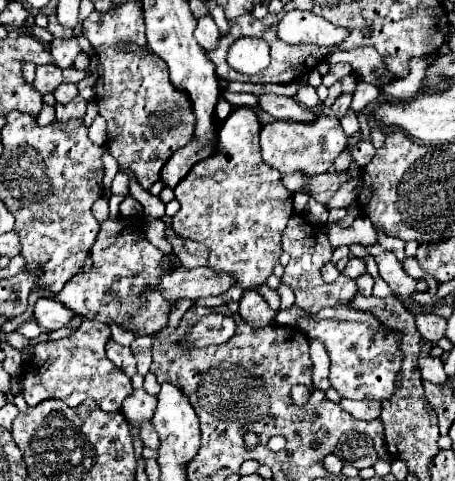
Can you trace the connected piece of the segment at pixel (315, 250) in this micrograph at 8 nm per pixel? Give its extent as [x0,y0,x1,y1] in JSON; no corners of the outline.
[282,215,357,315]

